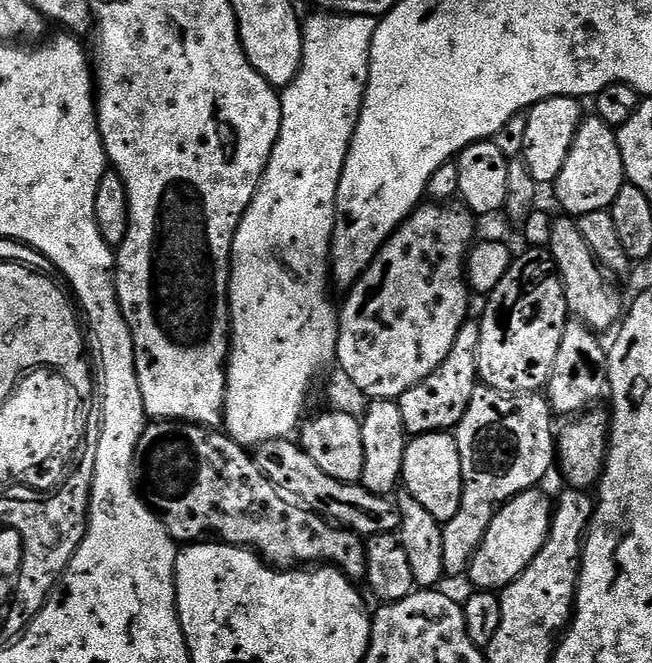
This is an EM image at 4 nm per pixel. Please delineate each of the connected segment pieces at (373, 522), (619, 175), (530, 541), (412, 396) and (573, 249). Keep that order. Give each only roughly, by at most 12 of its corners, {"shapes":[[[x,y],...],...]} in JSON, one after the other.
{"shapes":[[[295,439],[255,449],[289,500],[362,538],[399,529],[395,499],[322,474]],[[581,119],[554,181],[561,213],[607,212],[625,183],[616,129]],[[540,490],[500,505],[468,566],[502,590],[542,550],[553,501]],[[479,323],[400,396],[409,437],[452,432],[478,387]],[[572,218],[552,220],[550,251],[568,311],[615,329],[620,296]]]}

